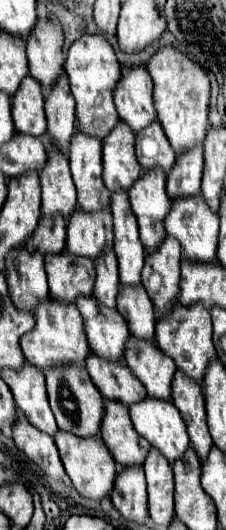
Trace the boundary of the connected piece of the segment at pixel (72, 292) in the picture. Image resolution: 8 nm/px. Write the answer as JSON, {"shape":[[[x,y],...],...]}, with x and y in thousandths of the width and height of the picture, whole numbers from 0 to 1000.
{"shape":[[[270,474],[199,485],[217,557],[270,572],[323,572],[350,557],[403,557],[420,534],[420,500],[394,485],[305,485]]]}

